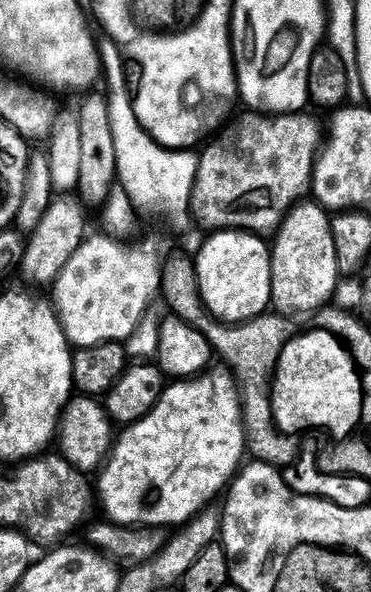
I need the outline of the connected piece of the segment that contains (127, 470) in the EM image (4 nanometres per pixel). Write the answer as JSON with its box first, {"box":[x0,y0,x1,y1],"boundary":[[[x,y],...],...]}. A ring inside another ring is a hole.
{"box":[98,380,246,527],"boundary":[[[176,380],[161,394],[155,408],[140,422],[134,422],[115,439],[99,471],[98,502],[118,526],[183,527],[192,521],[216,493],[223,491],[241,469],[246,458],[246,427],[242,421],[239,389],[211,390]]]}

